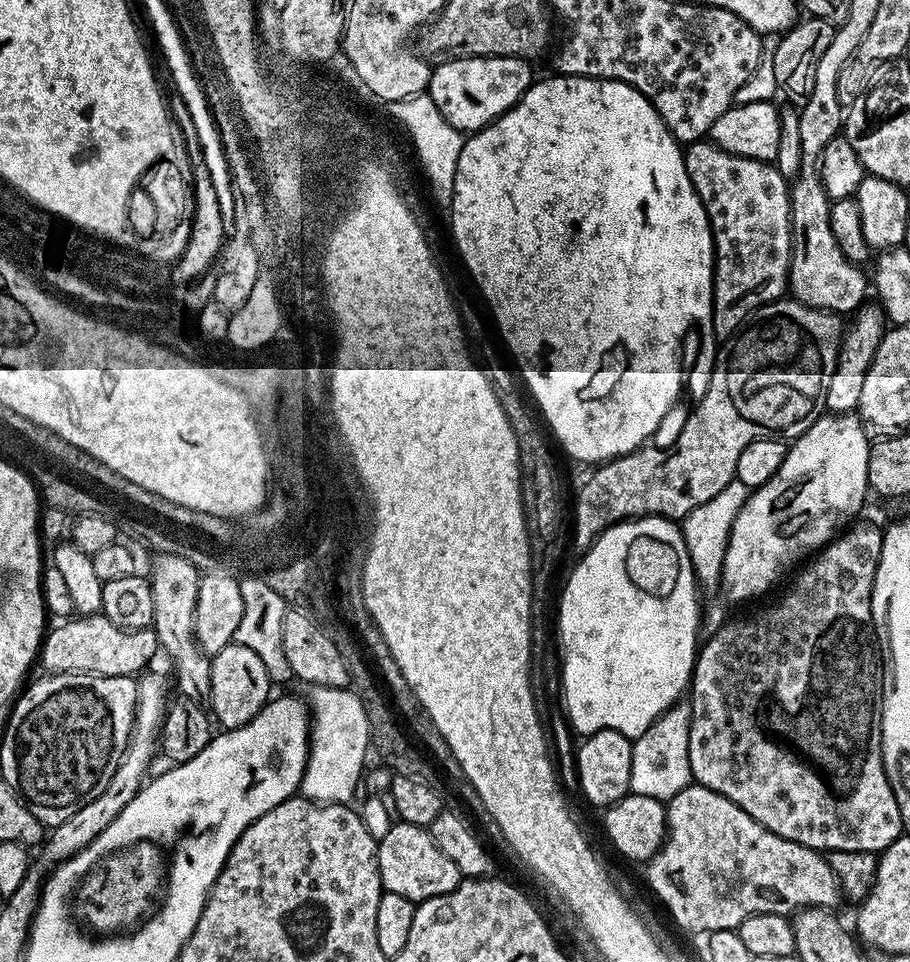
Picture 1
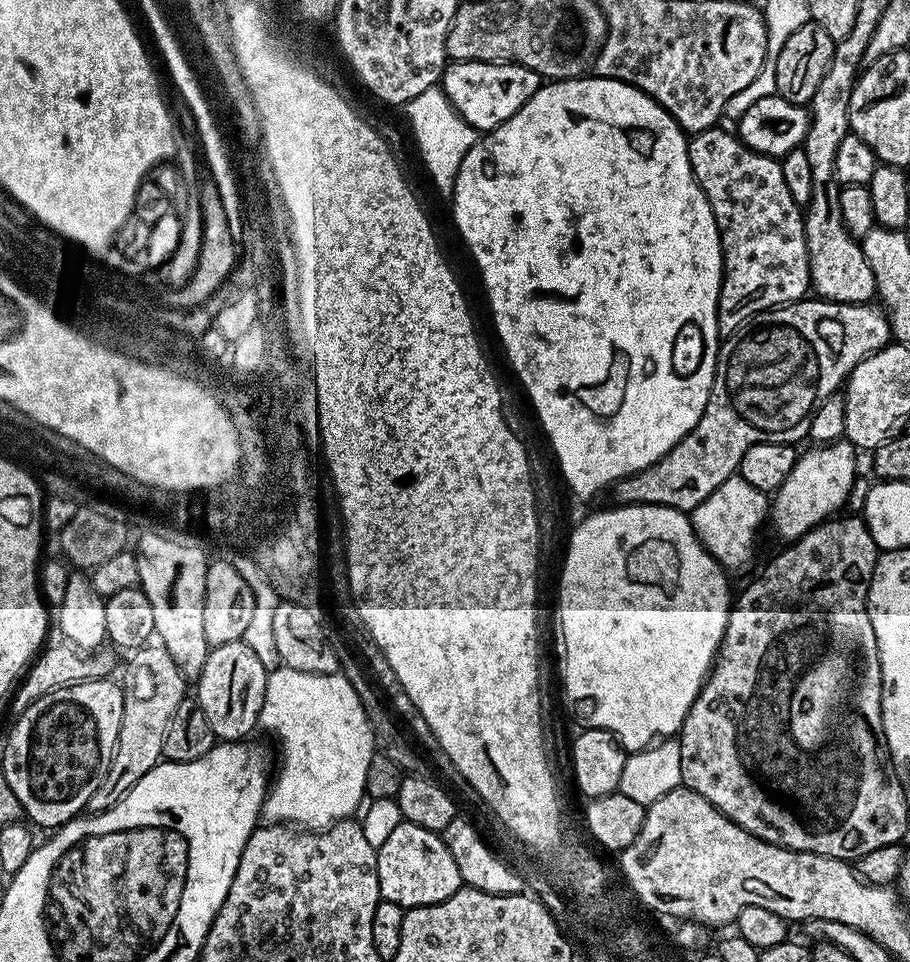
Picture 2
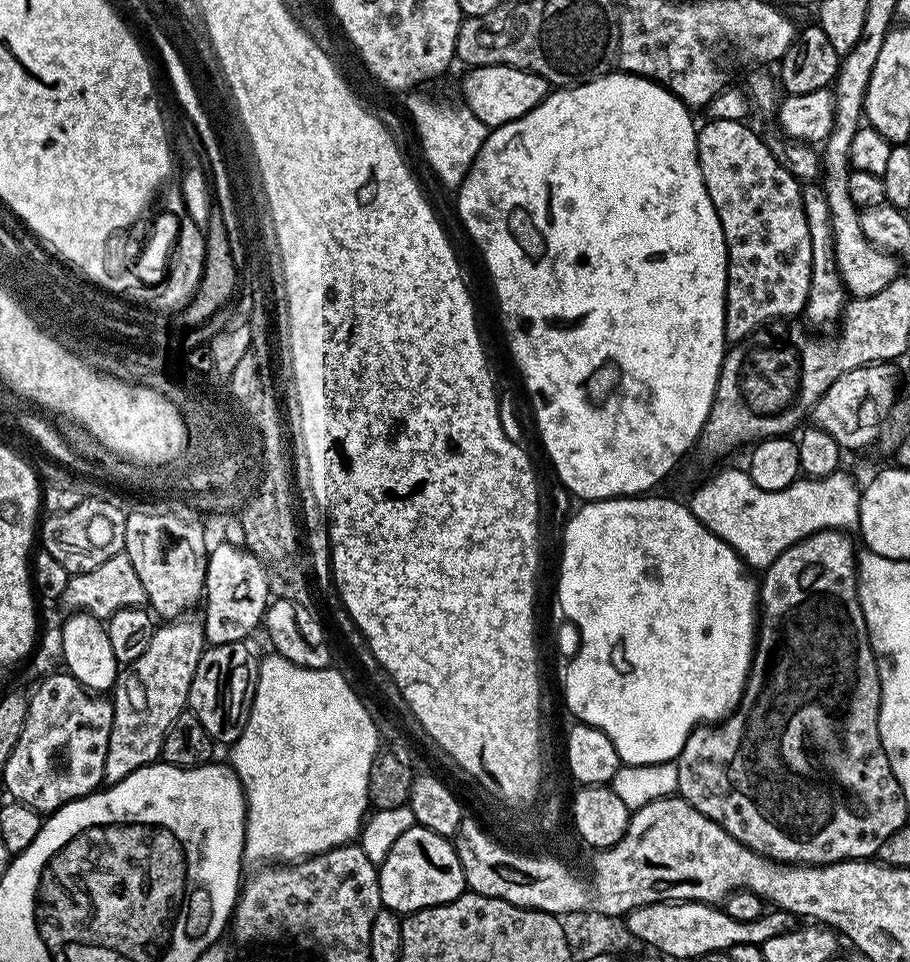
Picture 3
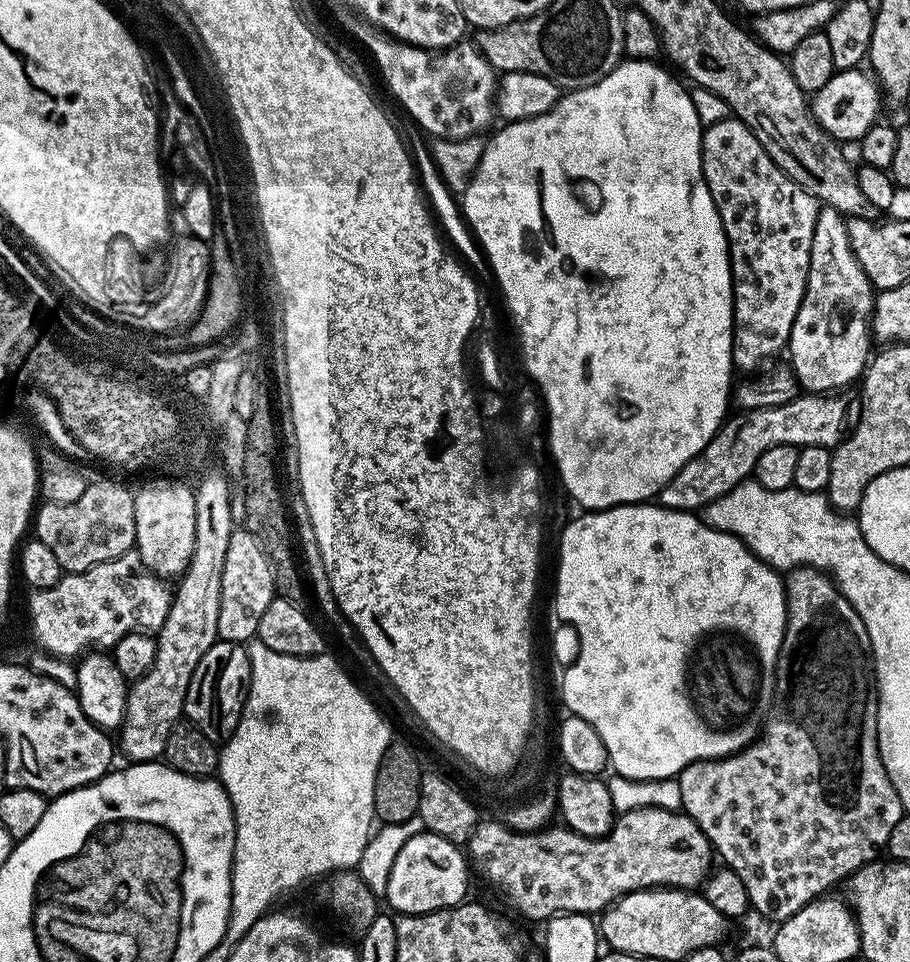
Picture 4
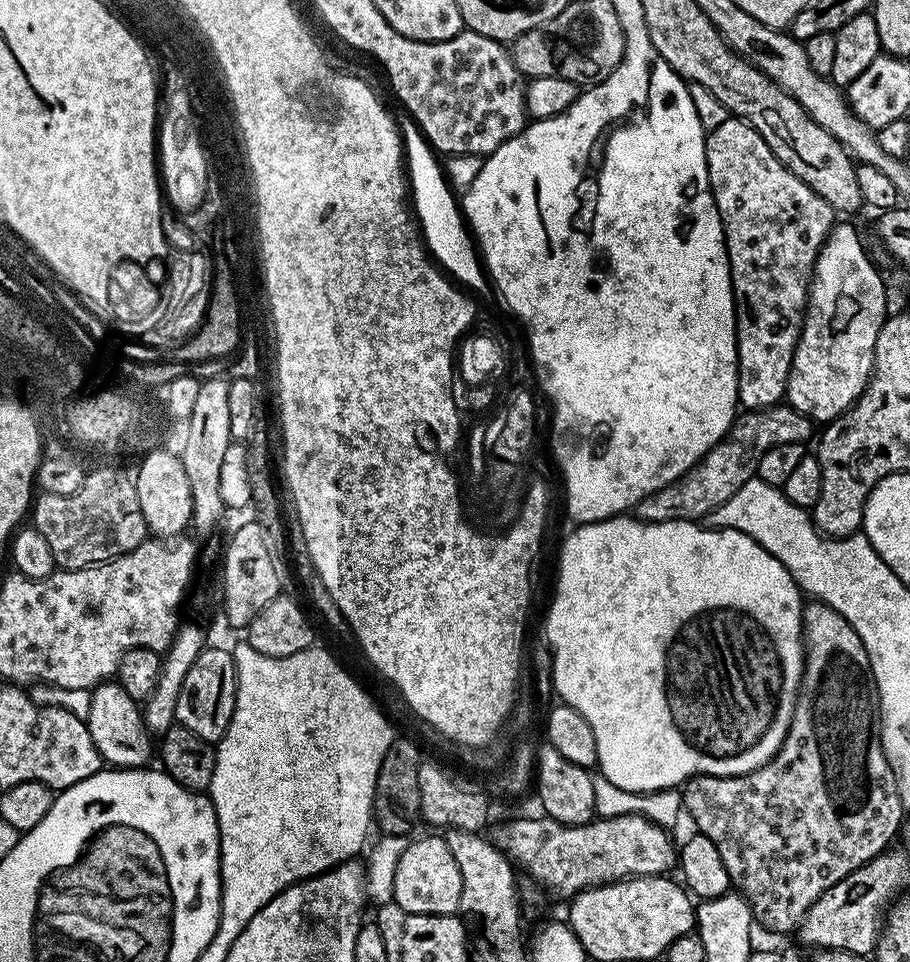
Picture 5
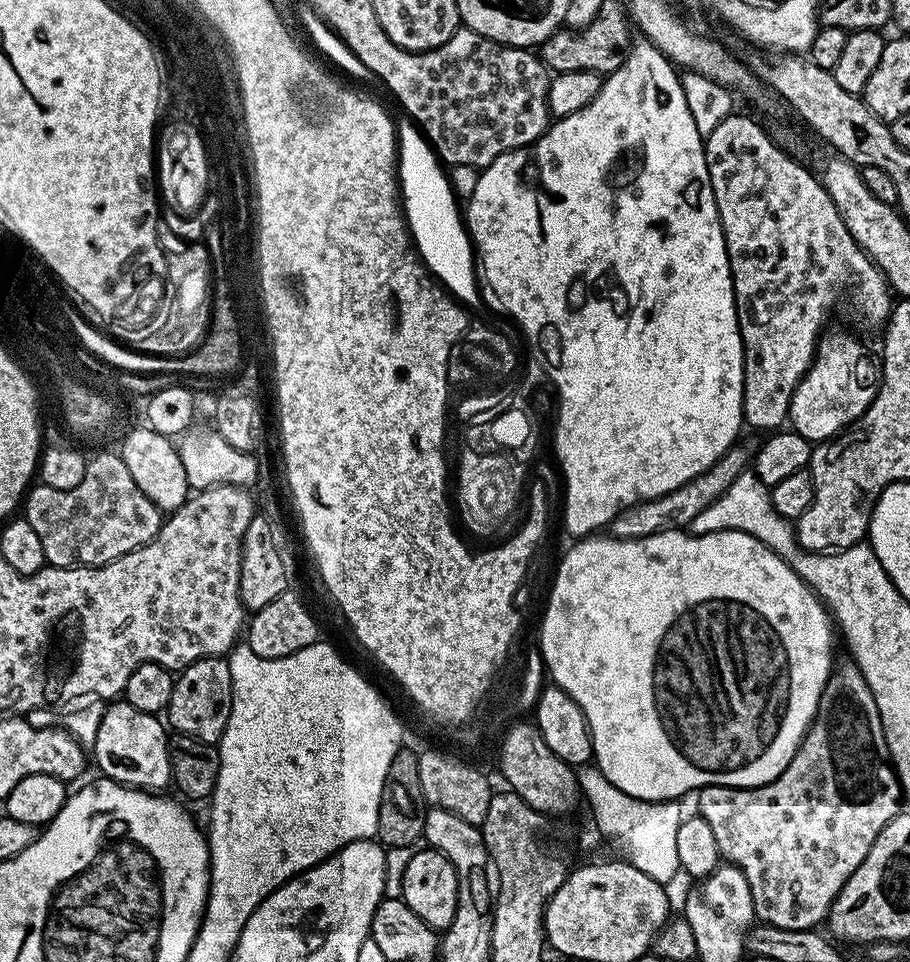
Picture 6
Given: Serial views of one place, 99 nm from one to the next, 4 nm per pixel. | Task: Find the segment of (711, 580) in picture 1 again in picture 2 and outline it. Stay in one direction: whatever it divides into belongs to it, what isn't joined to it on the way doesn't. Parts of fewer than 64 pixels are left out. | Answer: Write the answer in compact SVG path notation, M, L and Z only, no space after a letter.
M738 474L726 478L706 502L698 502L698 506L692 513L692 529L696 532L696 537L706 551L711 554L725 573L740 572L752 560L752 555L756 552L756 531L760 527L765 527L770 516L770 496L769 493L754 490L746 478Z

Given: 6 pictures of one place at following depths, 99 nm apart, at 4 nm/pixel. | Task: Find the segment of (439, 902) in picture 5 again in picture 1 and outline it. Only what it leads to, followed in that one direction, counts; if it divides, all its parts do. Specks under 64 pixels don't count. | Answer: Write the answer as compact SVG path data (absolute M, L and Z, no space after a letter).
M403 822L393 823L392 828L376 845L380 887L383 891L402 894L402 898L419 902L446 894L460 885L462 879L458 866L442 854L432 841L431 831Z

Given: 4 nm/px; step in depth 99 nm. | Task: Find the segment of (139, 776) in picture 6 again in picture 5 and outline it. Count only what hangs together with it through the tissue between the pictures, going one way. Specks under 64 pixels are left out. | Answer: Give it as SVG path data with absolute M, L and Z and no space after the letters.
M115 682L97 684L91 689L92 697L88 707L86 723L90 730L90 738L94 738L94 746L98 746L98 754L105 765L112 768L142 768L154 756L154 740L144 725L144 714L141 705L122 690Z

